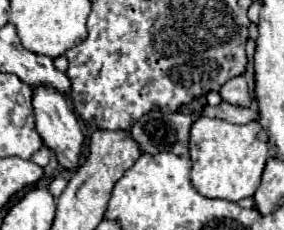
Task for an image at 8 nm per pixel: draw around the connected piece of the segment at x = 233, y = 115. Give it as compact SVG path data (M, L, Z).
M224 101L220 105L216 105L216 107L206 105L200 115L224 119L224 121L230 121L230 123L248 123L248 121L258 119L256 111L252 111L252 109L240 109L240 107L234 107L230 103L224 103Z

